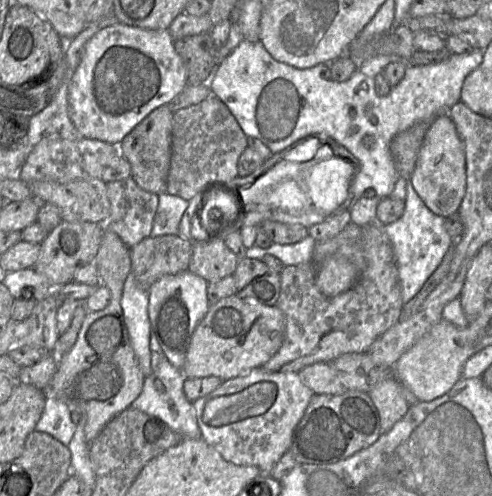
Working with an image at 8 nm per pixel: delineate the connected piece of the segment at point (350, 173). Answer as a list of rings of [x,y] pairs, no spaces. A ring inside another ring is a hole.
[[[310,135],[299,139],[281,152],[272,154],[250,175],[234,178],[233,183],[219,184],[211,191],[205,191],[201,198],[189,201],[189,206],[179,224],[179,236],[190,239],[193,242],[209,240],[208,227],[198,219],[198,209],[208,204],[213,208],[214,199],[220,192],[230,196],[231,202],[236,202],[235,195],[238,194],[238,202],[242,204],[246,212],[256,212],[263,216],[263,222],[277,221],[285,224],[299,224],[307,228],[321,223],[338,213],[349,210],[353,202],[352,180],[355,176],[357,165],[355,159],[342,159],[334,155],[333,151],[323,149],[325,145],[318,140],[315,155],[304,162],[294,162],[293,152],[306,141],[315,138]]]

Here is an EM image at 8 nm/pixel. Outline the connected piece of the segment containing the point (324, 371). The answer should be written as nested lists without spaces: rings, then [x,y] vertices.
[[[325,362],[306,366],[298,371],[298,375],[314,394],[339,395],[347,390],[333,368]]]

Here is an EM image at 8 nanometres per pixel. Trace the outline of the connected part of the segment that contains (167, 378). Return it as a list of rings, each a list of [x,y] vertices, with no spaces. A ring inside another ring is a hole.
[[[167,357],[158,364],[155,371],[144,379],[144,385],[140,395],[132,402],[130,407],[159,418],[165,422],[173,431],[179,433],[183,439],[198,439],[201,431],[197,423],[195,408],[183,390],[186,377],[182,371],[173,366]],[[158,377],[164,384],[164,389],[158,391],[154,387],[154,379]]]

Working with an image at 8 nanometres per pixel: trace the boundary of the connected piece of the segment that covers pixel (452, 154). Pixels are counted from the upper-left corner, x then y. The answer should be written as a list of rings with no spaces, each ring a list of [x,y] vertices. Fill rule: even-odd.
[[[441,114],[431,122],[409,181],[434,214],[447,218],[458,211],[466,190],[465,148],[454,122],[447,114]]]

